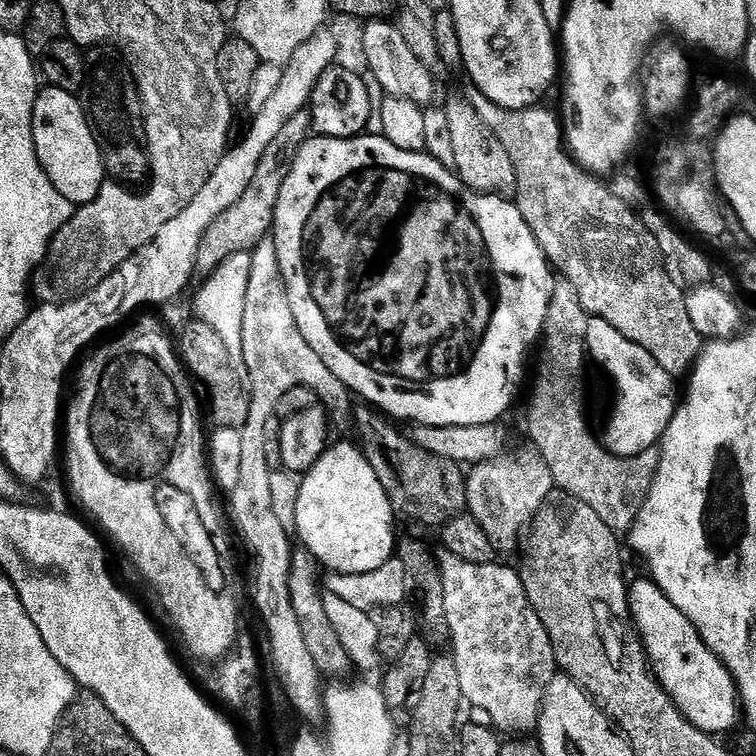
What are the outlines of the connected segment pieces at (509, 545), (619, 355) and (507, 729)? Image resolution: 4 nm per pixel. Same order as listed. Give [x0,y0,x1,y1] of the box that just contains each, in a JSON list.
[[466,446,554,553],[584,316,678,456],[435,548,558,736]]

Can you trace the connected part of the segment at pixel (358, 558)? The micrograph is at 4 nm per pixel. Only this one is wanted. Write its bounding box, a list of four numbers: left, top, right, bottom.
[296,443,398,574]

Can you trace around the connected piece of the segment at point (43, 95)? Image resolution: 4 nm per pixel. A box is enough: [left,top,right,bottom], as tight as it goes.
[32,86,106,206]

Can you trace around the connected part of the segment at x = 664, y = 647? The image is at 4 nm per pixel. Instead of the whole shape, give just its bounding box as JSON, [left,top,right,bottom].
[628,578,738,737]

